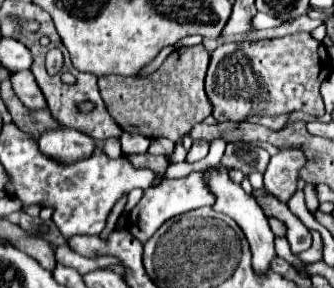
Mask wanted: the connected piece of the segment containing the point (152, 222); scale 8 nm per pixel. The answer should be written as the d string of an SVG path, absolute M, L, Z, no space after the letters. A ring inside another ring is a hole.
M202 171L198 173L190 173L188 177L182 179L164 179L158 187L150 187L144 191L142 199L138 201L138 205L128 213L128 225L126 229L142 243L146 243L164 221L182 215L186 211L204 207L204 205L214 205L214 195L210 193L210 189L206 189L206 183L202 181Z

